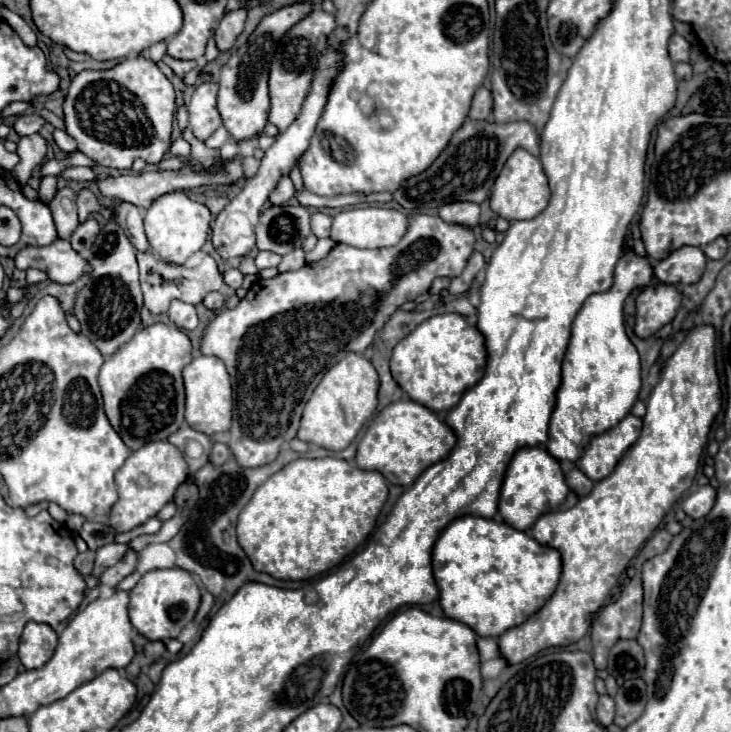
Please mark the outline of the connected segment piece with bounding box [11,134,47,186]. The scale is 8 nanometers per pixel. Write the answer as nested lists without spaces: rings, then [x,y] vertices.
[[[39,134],[23,136],[17,144],[17,154],[19,154],[19,164],[11,170],[11,174],[21,186],[25,186],[27,180],[31,178],[33,168],[43,162],[43,158],[47,154],[47,142]]]

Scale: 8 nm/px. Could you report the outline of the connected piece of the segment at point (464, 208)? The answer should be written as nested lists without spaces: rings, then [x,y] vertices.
[[[469,202],[445,204],[445,208],[439,208],[439,218],[447,224],[473,228],[479,224],[479,204],[469,204]]]

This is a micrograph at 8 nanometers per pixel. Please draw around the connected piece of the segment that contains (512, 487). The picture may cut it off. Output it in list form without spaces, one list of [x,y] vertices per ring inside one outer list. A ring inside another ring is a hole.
[[[543,446],[521,448],[513,456],[505,474],[505,482],[499,498],[499,514],[507,524],[513,524],[513,528],[527,530],[535,524],[537,516],[555,510],[565,500],[567,492],[569,486],[565,484],[565,474],[557,458],[553,458]]]

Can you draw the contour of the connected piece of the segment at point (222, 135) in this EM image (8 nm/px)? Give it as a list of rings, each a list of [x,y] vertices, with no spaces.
[[[221,126],[221,128],[217,128],[217,130],[205,140],[205,146],[207,146],[207,148],[221,148],[227,140],[229,140],[229,134],[227,134],[227,130]]]

